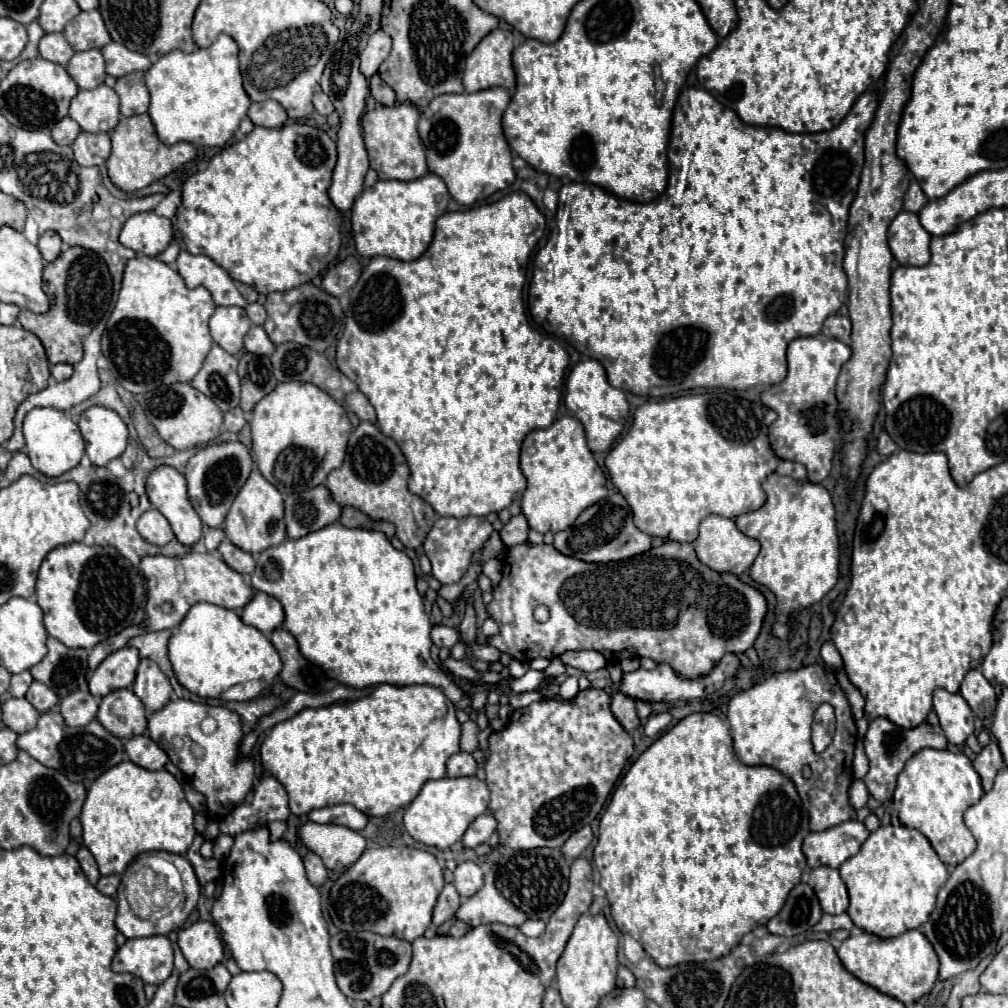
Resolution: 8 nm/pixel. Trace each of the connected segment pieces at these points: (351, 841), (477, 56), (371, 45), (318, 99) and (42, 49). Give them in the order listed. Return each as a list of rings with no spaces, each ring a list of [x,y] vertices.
[[[313,821],[299,827],[299,839],[311,851],[317,851],[325,867],[331,871],[349,869],[367,847],[365,837],[349,827],[319,825]]]
[[[493,29],[485,35],[473,53],[467,57],[463,71],[463,85],[467,93],[475,93],[489,87],[515,89],[515,73],[511,65],[513,33]]]
[[[383,31],[373,33],[369,37],[369,41],[367,41],[367,47],[363,49],[363,53],[359,57],[361,59],[361,67],[359,67],[361,73],[367,79],[371,79],[377,73],[379,65],[387,59],[389,51],[391,51],[391,39],[389,39],[389,35],[385,35]]]
[[[317,93],[317,95],[313,97],[313,105],[315,105],[315,111],[321,113],[321,115],[325,115],[325,117],[335,111],[331,99],[329,99],[325,93]]]
[[[47,33],[39,41],[39,55],[47,61],[67,65],[69,59],[73,57],[73,53],[75,51],[71,49],[71,45],[63,37],[63,33]]]

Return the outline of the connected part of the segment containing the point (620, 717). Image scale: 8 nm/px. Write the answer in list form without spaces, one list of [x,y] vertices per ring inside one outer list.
[[[619,691],[613,693],[611,697],[611,711],[615,715],[615,719],[631,733],[639,727],[639,717],[637,717],[637,709],[635,709],[635,701],[627,695],[621,695]]]

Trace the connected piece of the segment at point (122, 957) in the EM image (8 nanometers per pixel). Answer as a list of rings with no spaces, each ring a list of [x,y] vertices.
[[[165,935],[127,939],[113,957],[115,973],[133,973],[145,983],[159,985],[173,973],[173,947]]]

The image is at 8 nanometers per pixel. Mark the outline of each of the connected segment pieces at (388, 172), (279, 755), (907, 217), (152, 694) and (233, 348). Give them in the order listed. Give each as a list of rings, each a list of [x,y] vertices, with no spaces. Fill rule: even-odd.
[[[395,103],[391,107],[377,105],[373,111],[367,111],[361,119],[363,139],[369,153],[371,169],[377,171],[379,181],[397,179],[397,181],[415,181],[429,173],[425,163],[425,147],[417,133],[419,109],[409,103]]]
[[[383,683],[383,685],[377,685],[371,695],[361,697],[353,703],[337,703],[337,705],[329,705],[329,707],[319,707],[319,709],[303,709],[295,717],[277,723],[261,743],[261,763],[287,789],[289,809],[297,817],[307,815],[313,809],[321,809],[327,805],[339,805],[339,803],[351,803],[359,811],[363,811],[367,817],[383,817],[387,813],[397,811],[399,807],[409,805],[419,795],[425,781],[445,777],[445,763],[451,755],[455,755],[459,751],[459,737],[461,737],[461,723],[455,717],[453,703],[443,695],[441,689],[431,687],[431,685],[403,685],[403,687],[399,687],[399,685]]]
[[[901,211],[889,225],[889,247],[901,265],[929,263],[931,235],[921,227],[919,215]]]
[[[141,659],[137,677],[133,681],[133,691],[141,699],[145,709],[153,713],[169,701],[171,685],[169,685],[169,679],[157,667],[157,663],[153,663],[151,659]]]
[[[217,307],[209,319],[211,337],[229,353],[237,353],[243,347],[243,337],[251,323],[241,307]]]

